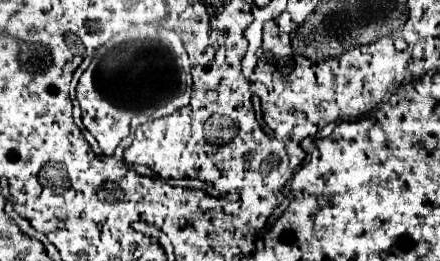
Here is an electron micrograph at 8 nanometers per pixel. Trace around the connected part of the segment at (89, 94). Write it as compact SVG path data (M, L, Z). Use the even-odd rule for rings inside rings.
M94 58L82 74L83 82L80 81L77 84L77 100L85 128L95 136L103 154L111 156L119 146L119 142L129 136L135 112L113 106L101 96L93 79L97 60Z

